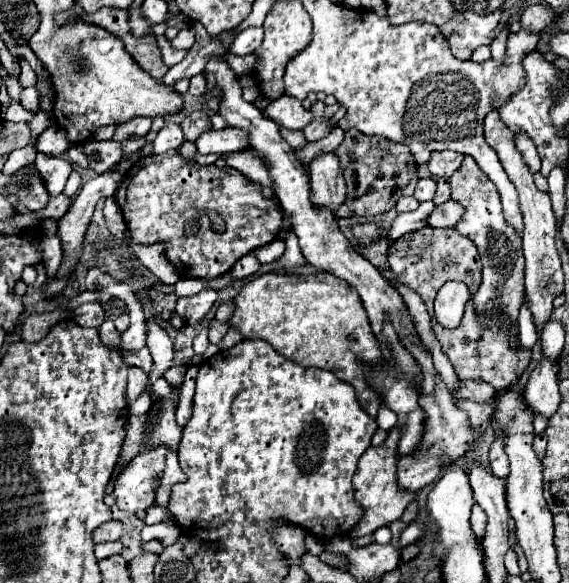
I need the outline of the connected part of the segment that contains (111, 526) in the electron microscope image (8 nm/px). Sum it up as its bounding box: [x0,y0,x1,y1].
[93,519,123,543]

